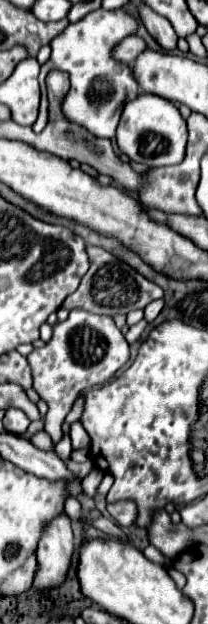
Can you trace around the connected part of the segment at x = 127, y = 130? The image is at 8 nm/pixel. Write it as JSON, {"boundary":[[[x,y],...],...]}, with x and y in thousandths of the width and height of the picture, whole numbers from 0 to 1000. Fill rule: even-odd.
{"boundary":[[[678,147],[649,160],[591,170],[582,192],[563,202],[563,234],[639,260],[678,260],[736,269],[861,263],[889,250],[889,231],[899,231],[899,202],[832,163]]]}

